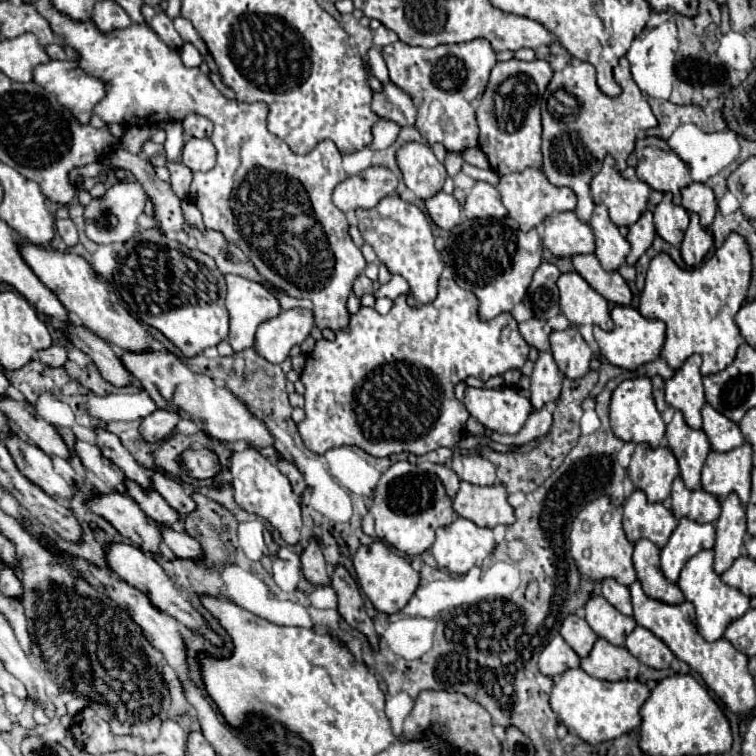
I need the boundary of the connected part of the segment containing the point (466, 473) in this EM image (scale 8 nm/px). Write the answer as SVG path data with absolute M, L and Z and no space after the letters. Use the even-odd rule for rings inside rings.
M457 455L451 459L451 469L459 475L461 481L473 485L493 485L495 483L495 467L491 461L481 455Z

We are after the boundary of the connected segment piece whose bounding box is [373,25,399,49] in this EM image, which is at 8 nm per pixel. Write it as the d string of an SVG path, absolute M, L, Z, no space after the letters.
M379 27L377 31L375 31L375 39L373 39L373 43L375 43L375 47L377 49L381 49L381 47L385 47L385 45L389 45L389 43L395 43L399 37L391 31L391 29L387 29L387 27Z

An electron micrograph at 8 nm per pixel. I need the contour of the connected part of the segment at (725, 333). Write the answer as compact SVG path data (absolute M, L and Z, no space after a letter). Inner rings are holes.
M731 233L727 241L697 267L679 267L667 253L659 253L651 259L639 313L649 319L661 319L667 325L667 339L661 355L673 369L679 369L693 353L703 357L703 375L723 371L735 359L743 337L735 327L733 317L745 303L749 279L751 249L747 247L747 239L735 233Z

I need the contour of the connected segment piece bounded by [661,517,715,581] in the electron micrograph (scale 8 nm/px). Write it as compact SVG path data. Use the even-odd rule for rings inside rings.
M681 517L667 545L661 549L661 571L669 581L677 581L685 563L701 549L711 549L715 543L713 523L699 523Z

